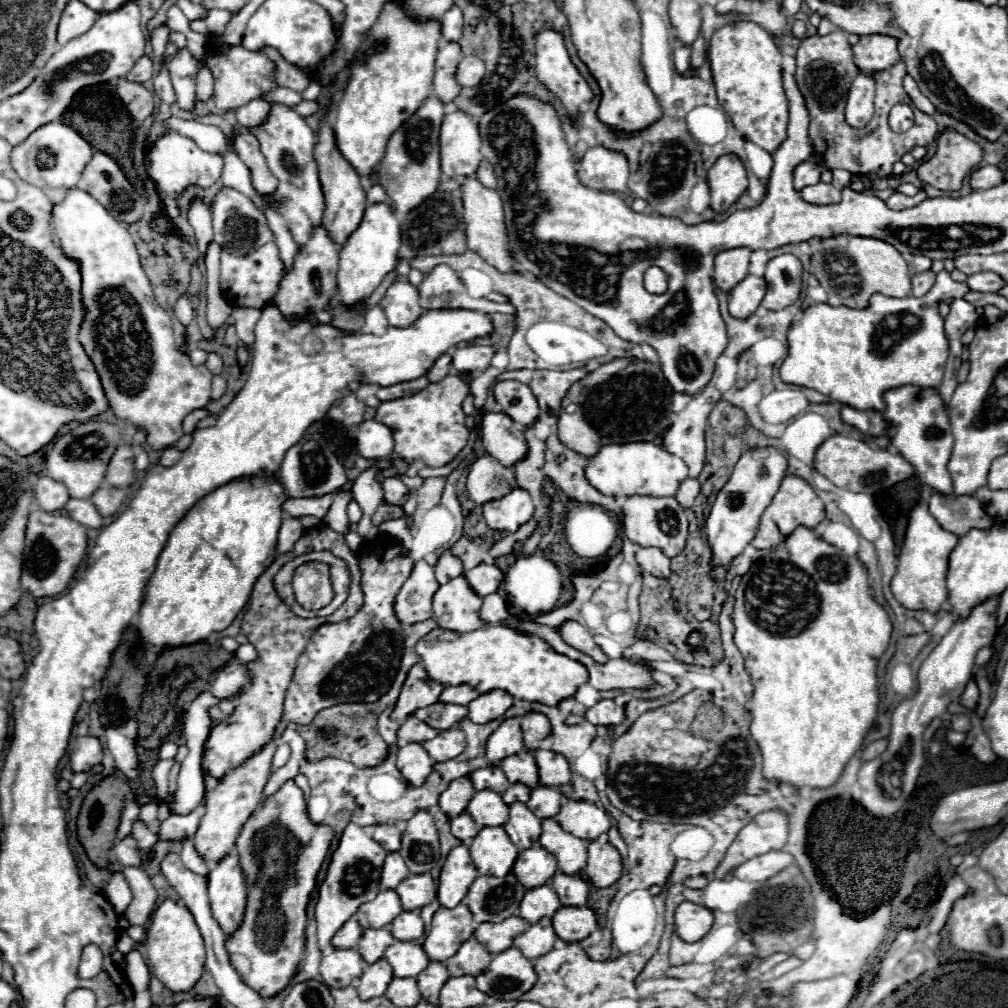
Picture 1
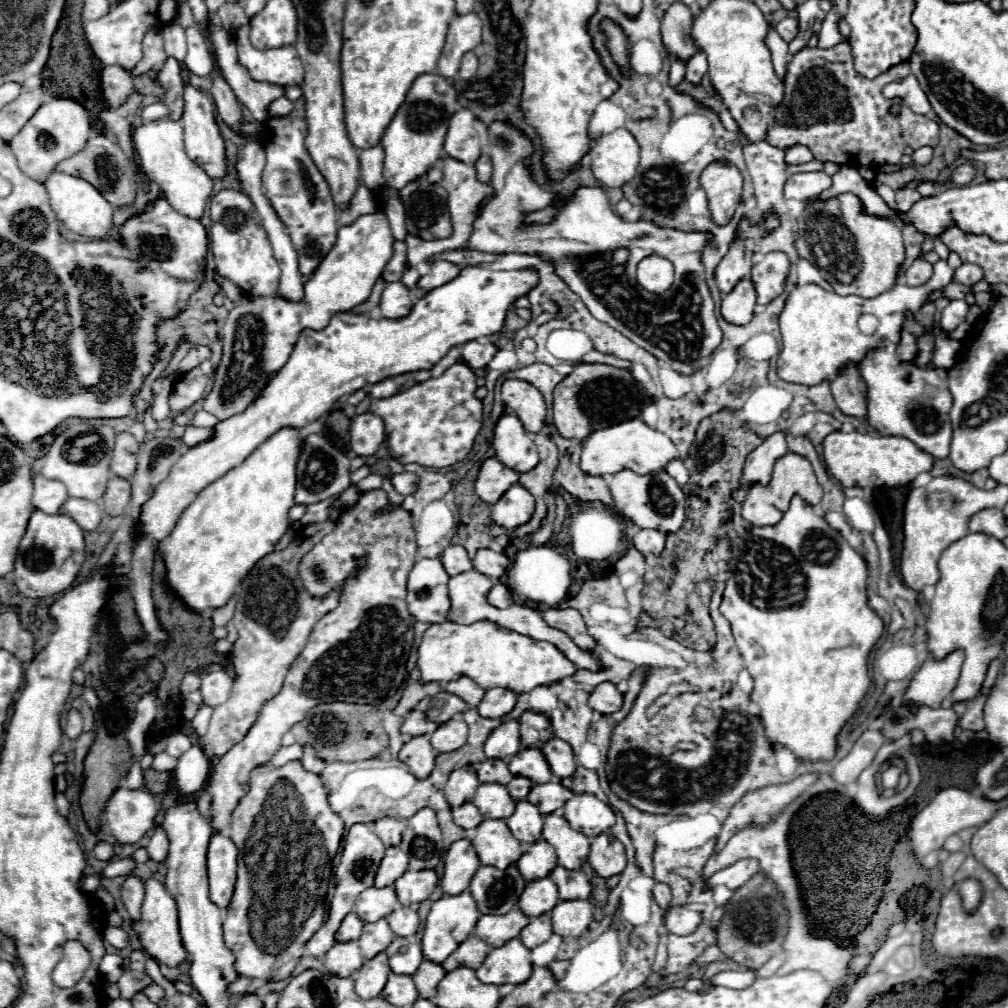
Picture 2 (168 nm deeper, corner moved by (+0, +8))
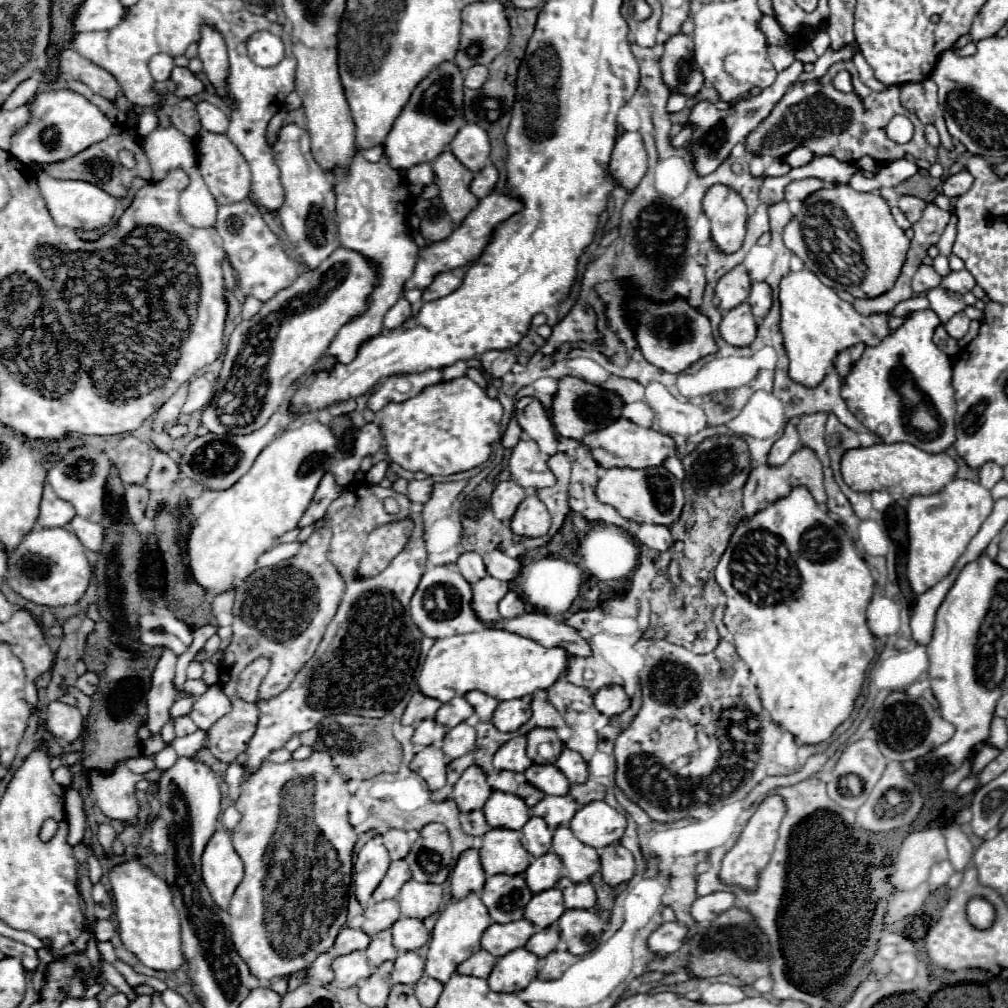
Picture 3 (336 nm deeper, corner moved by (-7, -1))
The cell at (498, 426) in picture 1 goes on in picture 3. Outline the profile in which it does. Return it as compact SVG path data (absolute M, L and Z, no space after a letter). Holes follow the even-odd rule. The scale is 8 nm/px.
M521 440L509 460L511 480L523 488L547 488L555 484L555 476L547 466L547 456L541 456L539 446L531 440Z

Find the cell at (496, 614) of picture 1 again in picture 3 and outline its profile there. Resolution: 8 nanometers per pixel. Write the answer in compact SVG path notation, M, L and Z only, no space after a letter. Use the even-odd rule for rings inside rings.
M509 592L501 602L499 602L499 614L503 618L515 618L519 614L523 614L527 608L525 608L525 602L515 594L515 592Z

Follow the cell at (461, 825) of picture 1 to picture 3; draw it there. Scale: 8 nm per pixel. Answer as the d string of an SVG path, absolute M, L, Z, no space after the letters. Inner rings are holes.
M473 810L473 812L465 814L461 826L471 836L483 836L483 834L487 834L491 830L491 826L487 824L487 820L485 820L485 816L483 816L481 810Z

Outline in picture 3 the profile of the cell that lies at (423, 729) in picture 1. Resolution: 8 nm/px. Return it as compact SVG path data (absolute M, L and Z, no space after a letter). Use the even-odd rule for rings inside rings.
M423 720L415 726L415 734L413 734L413 744L417 746L431 746L431 744L439 744L447 734L447 728L435 720Z

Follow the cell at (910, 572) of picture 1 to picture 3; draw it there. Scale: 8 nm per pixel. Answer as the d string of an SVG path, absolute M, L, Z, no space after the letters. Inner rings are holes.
M951 480L939 494L913 496L907 504L907 579L915 594L927 592L945 578L979 526L991 514L993 498L987 488L971 480Z

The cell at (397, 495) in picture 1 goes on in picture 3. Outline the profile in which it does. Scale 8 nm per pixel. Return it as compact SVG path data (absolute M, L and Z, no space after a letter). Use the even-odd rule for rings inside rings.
M429 478L425 480L411 480L409 482L409 492L407 492L407 498L411 502L421 502L425 504L431 496L431 490L433 490L433 482Z

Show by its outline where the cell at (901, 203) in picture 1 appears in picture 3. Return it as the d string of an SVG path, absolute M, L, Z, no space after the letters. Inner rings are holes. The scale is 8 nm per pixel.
M903 196L901 200L899 200L899 210L907 216L907 220L909 222L917 222L919 218L921 218L921 214L923 214L923 210L925 210L925 200L921 200L921 198L915 198L915 196Z

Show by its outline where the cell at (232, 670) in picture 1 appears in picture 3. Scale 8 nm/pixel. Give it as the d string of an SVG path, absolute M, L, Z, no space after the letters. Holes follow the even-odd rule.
M211 686L205 694L195 698L195 704L189 712L189 718L195 722L195 726L199 730L207 732L219 718L229 714L229 710L231 710L231 702L223 694L221 686Z

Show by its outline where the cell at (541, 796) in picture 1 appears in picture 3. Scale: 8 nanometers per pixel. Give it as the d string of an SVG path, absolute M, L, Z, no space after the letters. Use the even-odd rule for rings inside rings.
M545 796L539 804L535 804L535 806L531 808L531 812L533 812L533 816L543 818L543 820L547 822L547 826L549 826L551 830L555 830L557 826L569 822L580 807L581 806L573 800L573 798L569 798L569 796Z

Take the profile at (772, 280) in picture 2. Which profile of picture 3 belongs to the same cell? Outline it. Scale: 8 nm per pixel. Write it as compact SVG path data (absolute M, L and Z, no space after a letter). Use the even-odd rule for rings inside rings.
M765 282L753 284L747 304L751 306L751 312L755 318L763 318L771 308L771 288Z

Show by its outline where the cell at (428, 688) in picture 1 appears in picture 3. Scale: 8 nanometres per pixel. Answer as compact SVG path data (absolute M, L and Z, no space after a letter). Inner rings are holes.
M415 692L411 696L411 702L405 708L405 714L403 714L401 722L403 724L417 724L421 720L435 718L435 712L439 710L439 706L441 706L439 700L433 700L433 698L427 698L427 696Z

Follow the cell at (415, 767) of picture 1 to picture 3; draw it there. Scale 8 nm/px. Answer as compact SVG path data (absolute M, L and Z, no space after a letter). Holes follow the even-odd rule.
M433 744L423 748L411 762L411 770L417 772L429 786L429 790L439 790L443 788L445 782L445 774L447 774L447 764L449 758L443 754L443 750Z

